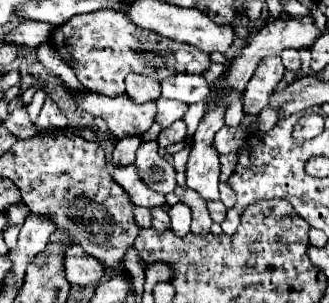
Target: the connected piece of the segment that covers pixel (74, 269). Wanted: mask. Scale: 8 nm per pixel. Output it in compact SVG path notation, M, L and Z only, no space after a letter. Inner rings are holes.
M70 245L66 247L66 255L64 255L64 271L66 271L66 279L72 285L90 285L94 281L98 281L104 273L104 267L98 259L86 255L82 251L82 247Z

